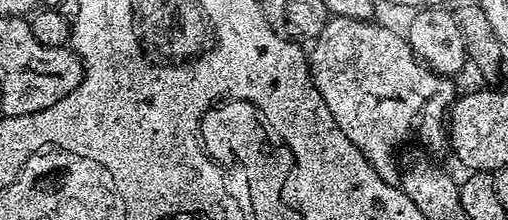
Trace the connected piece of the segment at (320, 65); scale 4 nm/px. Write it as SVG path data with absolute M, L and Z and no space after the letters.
M328 17L325 28L321 28L319 37L314 39L309 50L311 79L317 92L333 112L337 128L357 144L357 148L373 164L377 176L386 182L398 183L401 178L401 162L395 159L399 145L411 134L411 129L419 122L419 142L431 150L444 149L448 141L445 119L448 117L452 102L457 97L457 89L450 77L436 74L423 61L412 55L411 46L402 33L390 30L387 26L378 26L375 20L362 18Z

